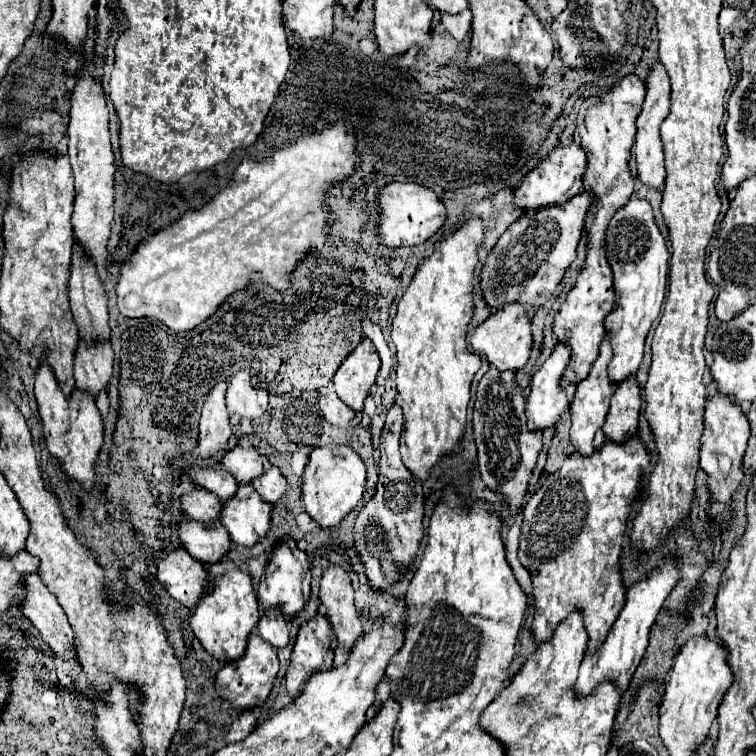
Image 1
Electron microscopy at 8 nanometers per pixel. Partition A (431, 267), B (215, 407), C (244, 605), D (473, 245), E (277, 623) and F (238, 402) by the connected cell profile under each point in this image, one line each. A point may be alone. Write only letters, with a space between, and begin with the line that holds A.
A D
B
C
E
F

